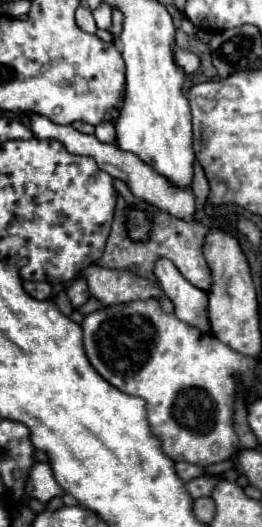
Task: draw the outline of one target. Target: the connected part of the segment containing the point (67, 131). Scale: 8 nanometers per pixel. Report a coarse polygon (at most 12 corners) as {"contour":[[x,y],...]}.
{"contour":[[31,115],[37,139],[57,139],[73,155],[125,181],[139,201],[193,221],[193,191],[175,189],[137,155]]}

